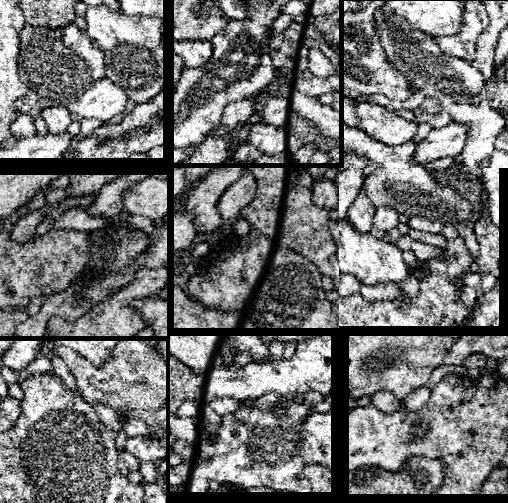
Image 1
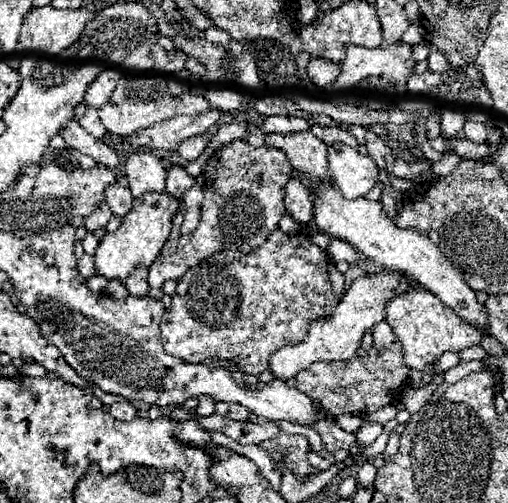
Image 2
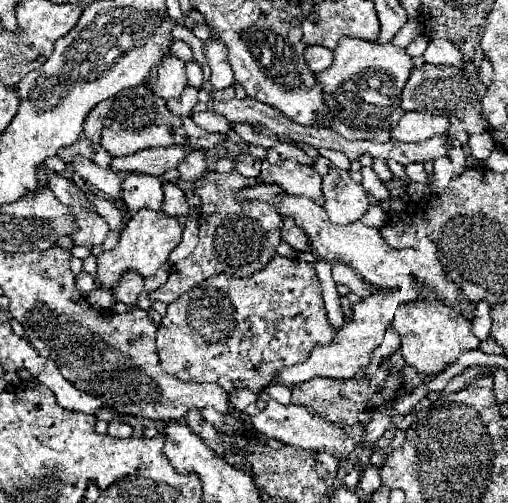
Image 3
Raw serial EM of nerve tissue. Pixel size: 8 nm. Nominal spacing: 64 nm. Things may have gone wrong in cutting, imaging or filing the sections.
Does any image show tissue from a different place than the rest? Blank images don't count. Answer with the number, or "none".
none

